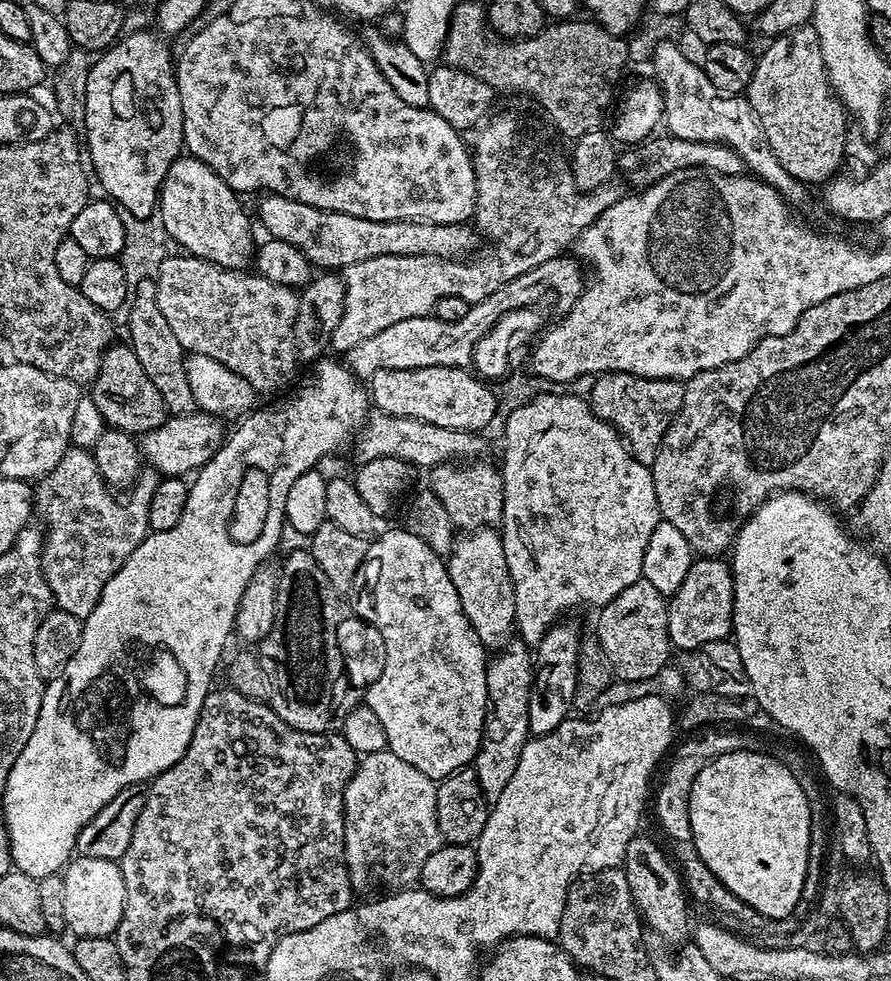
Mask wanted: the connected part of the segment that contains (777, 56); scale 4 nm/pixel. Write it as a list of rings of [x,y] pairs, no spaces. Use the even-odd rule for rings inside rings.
[[[811,26],[795,28],[784,36],[775,37],[764,53],[759,53],[754,78],[748,84],[746,99],[756,115],[756,120],[768,139],[770,150],[778,162],[792,177],[801,180],[806,186],[823,185],[841,171],[844,159],[844,120],[846,113],[843,104],[836,98],[828,72],[824,69],[822,50],[816,29]]]

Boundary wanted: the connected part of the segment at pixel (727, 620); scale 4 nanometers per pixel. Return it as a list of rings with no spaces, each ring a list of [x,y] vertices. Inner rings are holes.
[[[724,558],[693,559],[682,586],[668,600],[668,636],[673,649],[703,649],[706,642],[726,640],[733,635],[734,578],[729,561]]]

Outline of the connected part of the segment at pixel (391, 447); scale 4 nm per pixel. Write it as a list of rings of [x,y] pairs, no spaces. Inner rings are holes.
[[[372,410],[367,413],[366,423],[355,437],[355,440],[357,439],[356,464],[361,466],[368,460],[394,456],[399,460],[408,461],[417,469],[420,467],[431,470],[437,464],[456,462],[459,461],[459,456],[472,456],[475,452],[482,451],[484,448],[482,437],[483,435],[475,432],[466,432],[463,428],[443,428],[409,416],[395,416]]]

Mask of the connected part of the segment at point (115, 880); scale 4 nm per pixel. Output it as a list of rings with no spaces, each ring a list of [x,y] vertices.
[[[76,856],[63,869],[62,875],[66,882],[66,922],[67,931],[73,932],[73,937],[81,936],[112,936],[116,927],[120,925],[124,899],[126,898],[126,886],[122,882],[122,870],[115,860],[106,858],[86,858]]]

